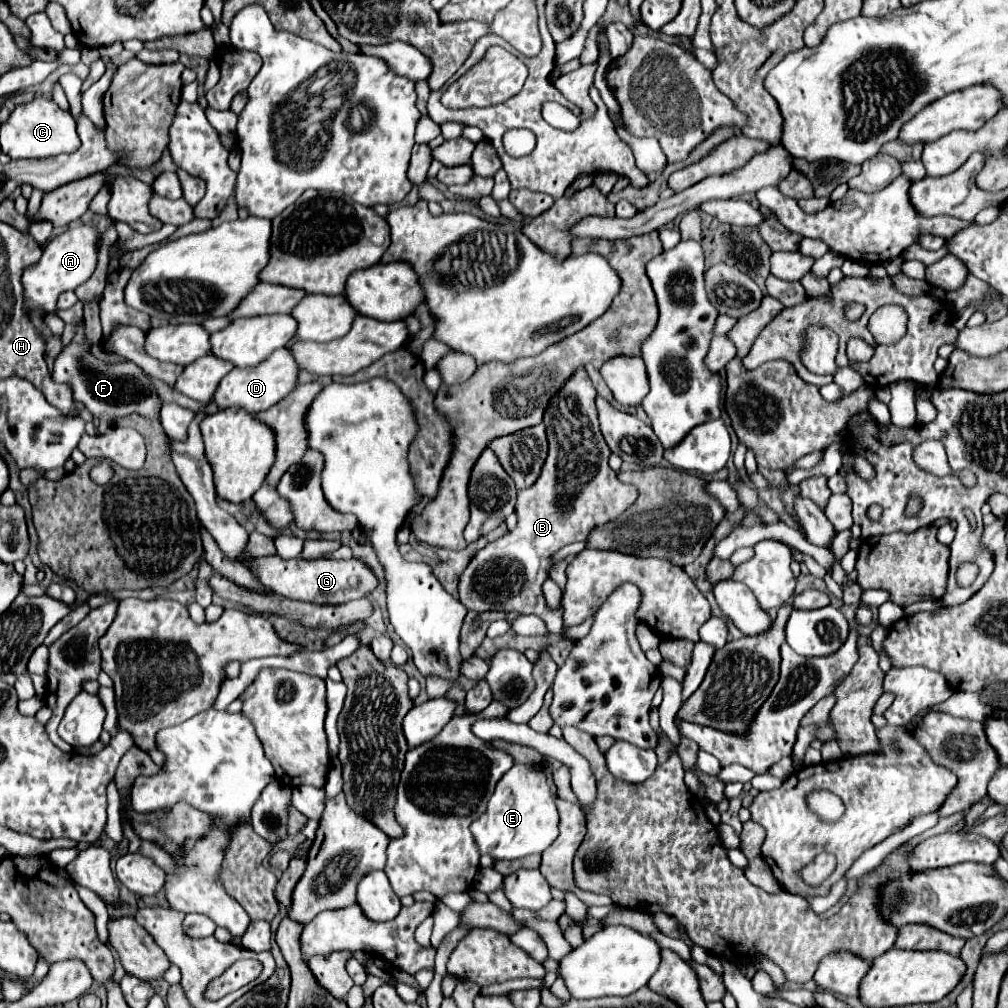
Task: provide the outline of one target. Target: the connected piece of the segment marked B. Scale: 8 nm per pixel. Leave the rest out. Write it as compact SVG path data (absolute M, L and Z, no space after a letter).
M578 369L566 381L566 385L560 389L560 393L550 401L550 405L544 413L544 425L546 425L546 435L548 435L548 443L550 443L548 459L542 467L538 481L532 487L518 491L518 499L516 499L518 525L516 525L516 529L506 533L498 541L486 545L482 551L478 551L460 577L460 585L458 585L460 603L468 611L476 611L476 613L516 611L522 615L538 615L546 621L546 617L550 617L550 613L554 613L554 611L546 609L546 599L542 593L542 583L552 569L550 557L564 545L570 545L576 541L586 541L588 533L594 527L614 521L622 511L626 511L636 501L636 497L638 497L636 487L620 483L616 477L616 471L612 471L608 467L610 449L598 427L594 399L596 399L596 389L592 387L586 371Z

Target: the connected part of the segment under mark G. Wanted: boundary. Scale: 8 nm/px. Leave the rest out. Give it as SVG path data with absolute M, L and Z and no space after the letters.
M278 555L256 559L256 571L268 589L296 601L310 601L316 605L340 605L352 599L362 599L378 587L378 579L362 559L326 561L326 559L282 559Z

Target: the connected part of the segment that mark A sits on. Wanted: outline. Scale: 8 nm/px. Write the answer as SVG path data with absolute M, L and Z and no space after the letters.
M74 227L64 231L64 235L54 237L46 243L42 259L28 267L22 275L24 291L26 291L26 307L32 311L36 307L46 309L46 312L54 312L57 308L56 299L64 291L74 291L78 285L90 279L90 275L96 269L98 263L98 241L100 233L94 227Z

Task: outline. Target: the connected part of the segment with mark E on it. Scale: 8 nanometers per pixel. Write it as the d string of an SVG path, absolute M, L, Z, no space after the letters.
M514 765L504 777L498 781L496 791L488 803L488 809L470 825L474 841L480 853L488 853L494 859L520 859L530 853L542 853L548 849L558 837L558 809L556 809L556 789L552 781L552 773L542 765Z

